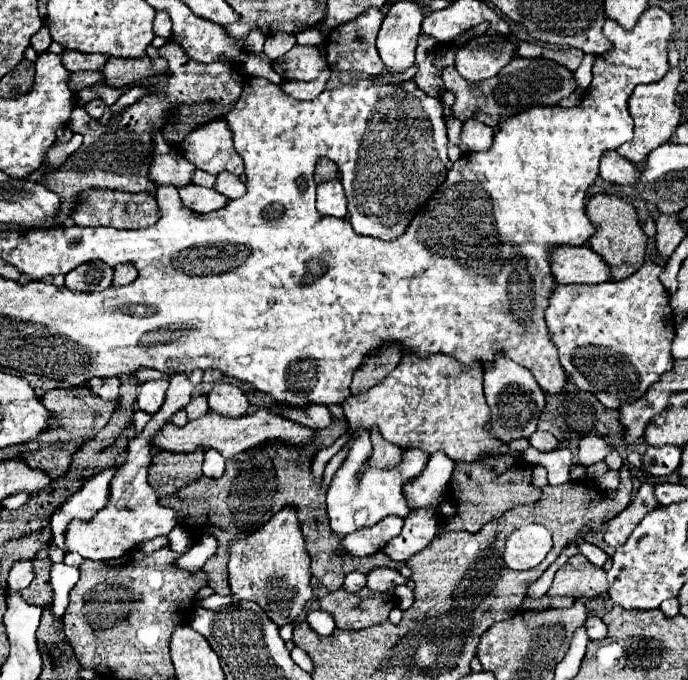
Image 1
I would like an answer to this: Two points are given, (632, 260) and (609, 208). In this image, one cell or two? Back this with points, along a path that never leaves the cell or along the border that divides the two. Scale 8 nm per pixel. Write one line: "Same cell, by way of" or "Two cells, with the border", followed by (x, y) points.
Same cell, by way of (627, 257)

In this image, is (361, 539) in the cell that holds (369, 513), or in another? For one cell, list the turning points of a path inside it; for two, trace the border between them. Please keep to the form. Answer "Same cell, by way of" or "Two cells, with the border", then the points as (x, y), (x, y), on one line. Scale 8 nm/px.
Two cells, with the border (342, 538), (360, 528), (373, 526), (386, 518), (386, 516), (401, 516), (405, 519)

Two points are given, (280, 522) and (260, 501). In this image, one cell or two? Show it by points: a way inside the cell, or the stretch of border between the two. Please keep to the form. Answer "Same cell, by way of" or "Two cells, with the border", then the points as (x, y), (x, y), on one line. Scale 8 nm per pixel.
Two cells, with the border (241, 538), (245, 538), (248, 534), (255, 532), (284, 506), (293, 506), (297, 510), (300, 528), (302, 529), (306, 541), (306, 550), (308, 551)

